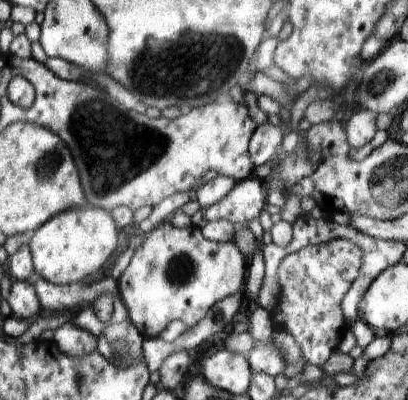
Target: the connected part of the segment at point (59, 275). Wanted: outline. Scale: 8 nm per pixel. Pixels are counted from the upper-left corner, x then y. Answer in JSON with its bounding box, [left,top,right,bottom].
[28,208,117,285]

